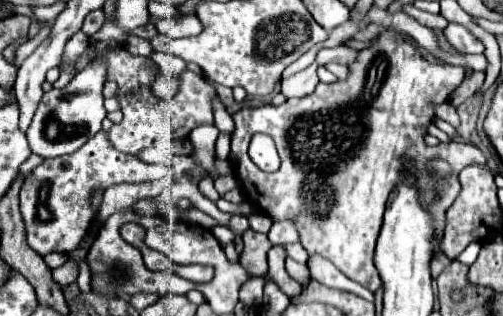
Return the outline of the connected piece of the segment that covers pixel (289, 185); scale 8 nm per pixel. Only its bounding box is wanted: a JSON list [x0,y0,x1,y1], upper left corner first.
[232,29,486,293]

